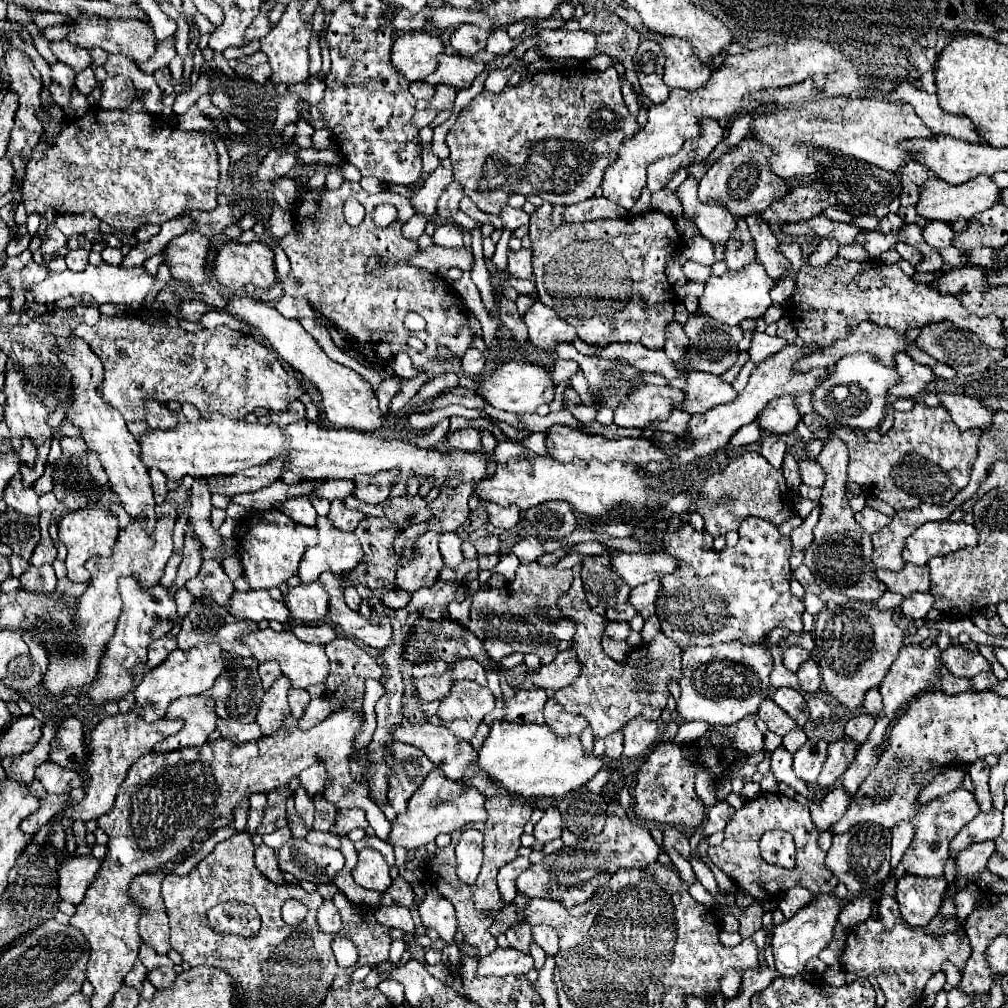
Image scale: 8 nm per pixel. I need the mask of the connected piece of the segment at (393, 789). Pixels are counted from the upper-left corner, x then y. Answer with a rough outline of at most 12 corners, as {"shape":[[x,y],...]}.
{"shape":[[393,742],[387,800],[395,812],[439,768],[415,746]]}

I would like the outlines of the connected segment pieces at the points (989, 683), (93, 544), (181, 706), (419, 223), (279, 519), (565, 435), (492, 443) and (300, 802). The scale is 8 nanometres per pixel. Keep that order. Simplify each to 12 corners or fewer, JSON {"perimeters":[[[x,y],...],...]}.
{"perimeters":[[[993,672],[977,674],[971,680],[977,692],[999,684]],[[89,506],[65,514],[59,542],[67,578],[89,582],[85,562],[113,554],[117,516]],[[207,696],[169,704],[165,720],[181,720],[175,736],[155,746],[169,752],[201,746],[215,730],[215,704]],[[413,214],[403,226],[403,236],[417,240],[423,234],[427,216]],[[281,510],[251,514],[237,542],[249,588],[297,574],[315,526]],[[553,424],[547,454],[643,466],[667,454],[643,438],[607,440]],[[489,430],[481,432],[481,444],[487,456],[493,454],[497,438]],[[303,786],[295,790],[297,814],[311,830],[314,802]]]}

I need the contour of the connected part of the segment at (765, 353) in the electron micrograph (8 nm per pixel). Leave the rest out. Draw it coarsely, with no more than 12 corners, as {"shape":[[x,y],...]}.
{"shape":[[755,332],[747,354],[755,364],[787,346],[785,338]]}

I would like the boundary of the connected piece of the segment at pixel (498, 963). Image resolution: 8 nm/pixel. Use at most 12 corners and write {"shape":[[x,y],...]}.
{"shape":[[515,948],[479,958],[477,976],[533,970],[533,958]]}

